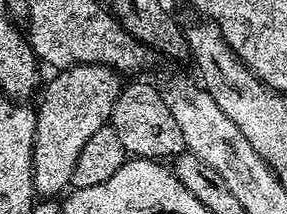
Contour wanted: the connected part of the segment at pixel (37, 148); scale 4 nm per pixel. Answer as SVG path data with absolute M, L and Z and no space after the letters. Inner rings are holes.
M75 64L71 68L65 68L54 73L55 76L51 81L46 84L42 89L43 97L40 98L39 104L35 108L35 137L33 138L33 154L31 155L31 166L35 173L33 174L33 186L35 187L35 195L39 198L55 198L60 194L59 191L64 187L65 189L70 185L73 178L73 166L77 166L77 157L80 156L82 148L85 147L85 142L89 142L89 138L93 134L97 134L97 130L101 130L111 119L111 111L117 102L117 98L123 93L125 84L122 80L120 73L116 72L114 68L106 68L100 64Z

